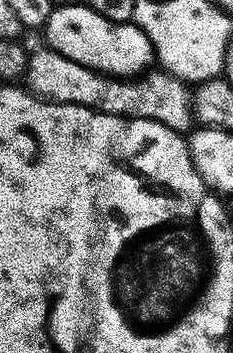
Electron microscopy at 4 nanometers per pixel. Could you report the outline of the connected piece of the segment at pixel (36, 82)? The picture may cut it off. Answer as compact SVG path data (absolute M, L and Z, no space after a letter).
M47 46L41 48L41 52L33 51L28 58L26 88L33 96L53 104L73 104L127 120L158 122L178 134L193 131L192 92L189 85L169 72L149 70L131 80L119 80L116 76L104 76L86 66L78 66L78 62L70 62L70 58Z

